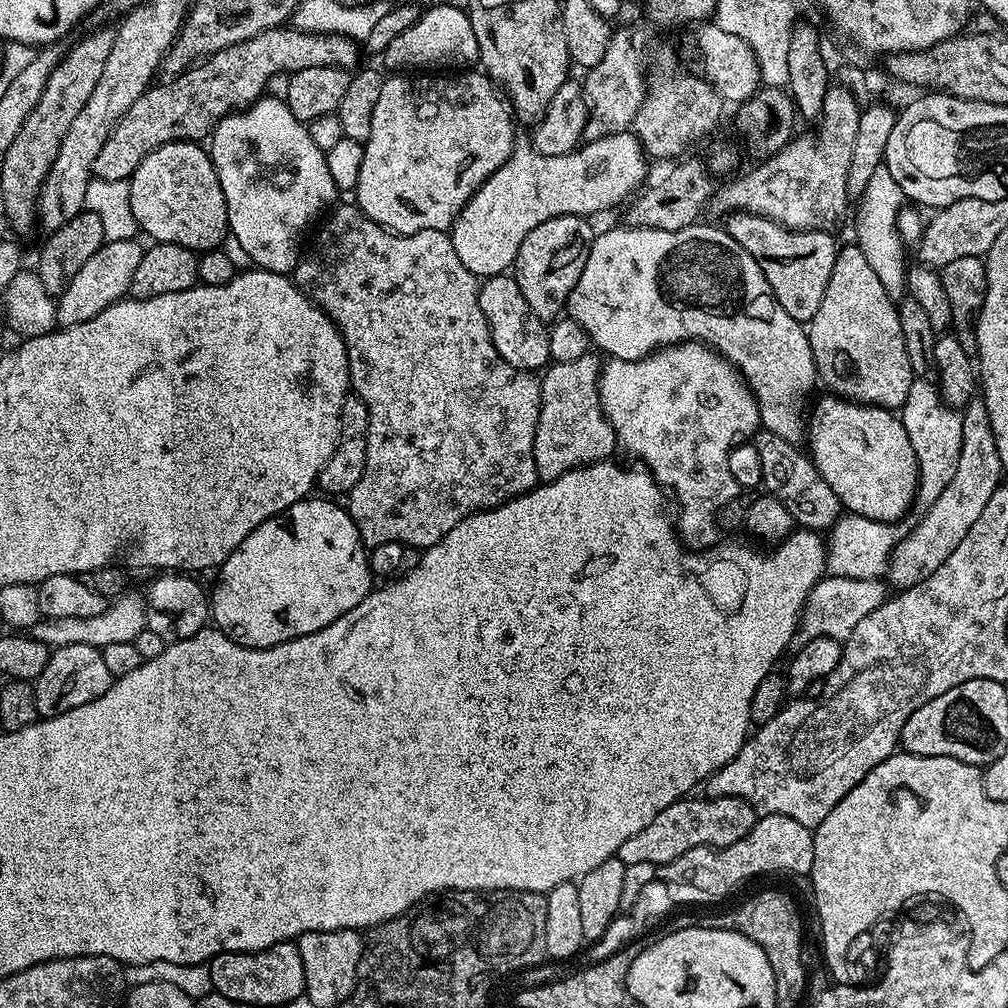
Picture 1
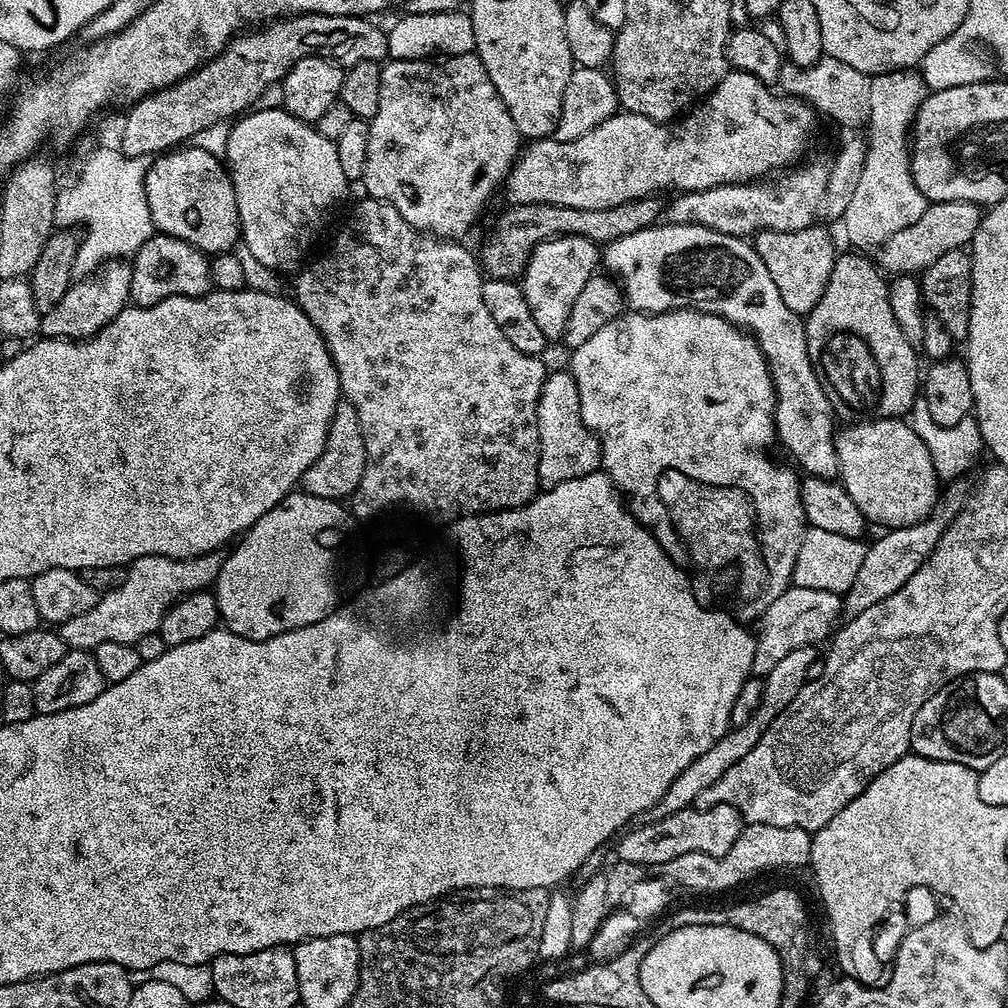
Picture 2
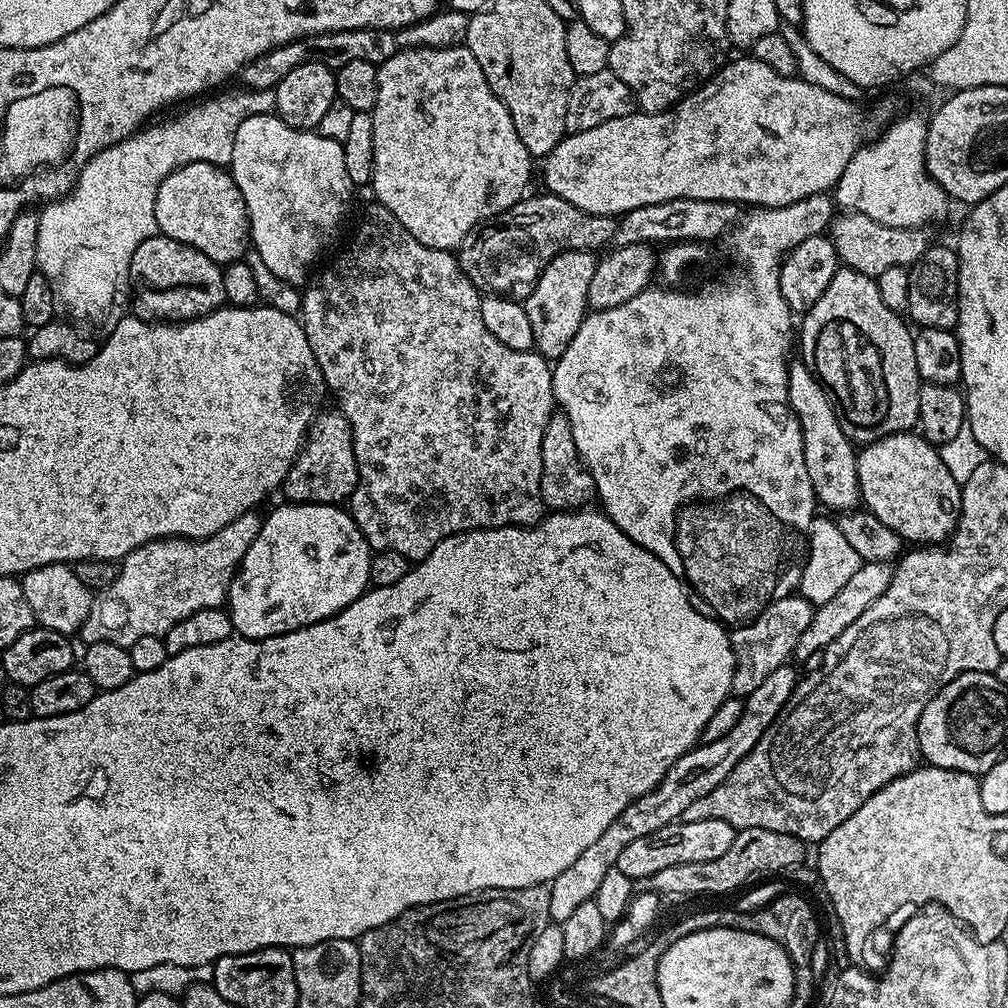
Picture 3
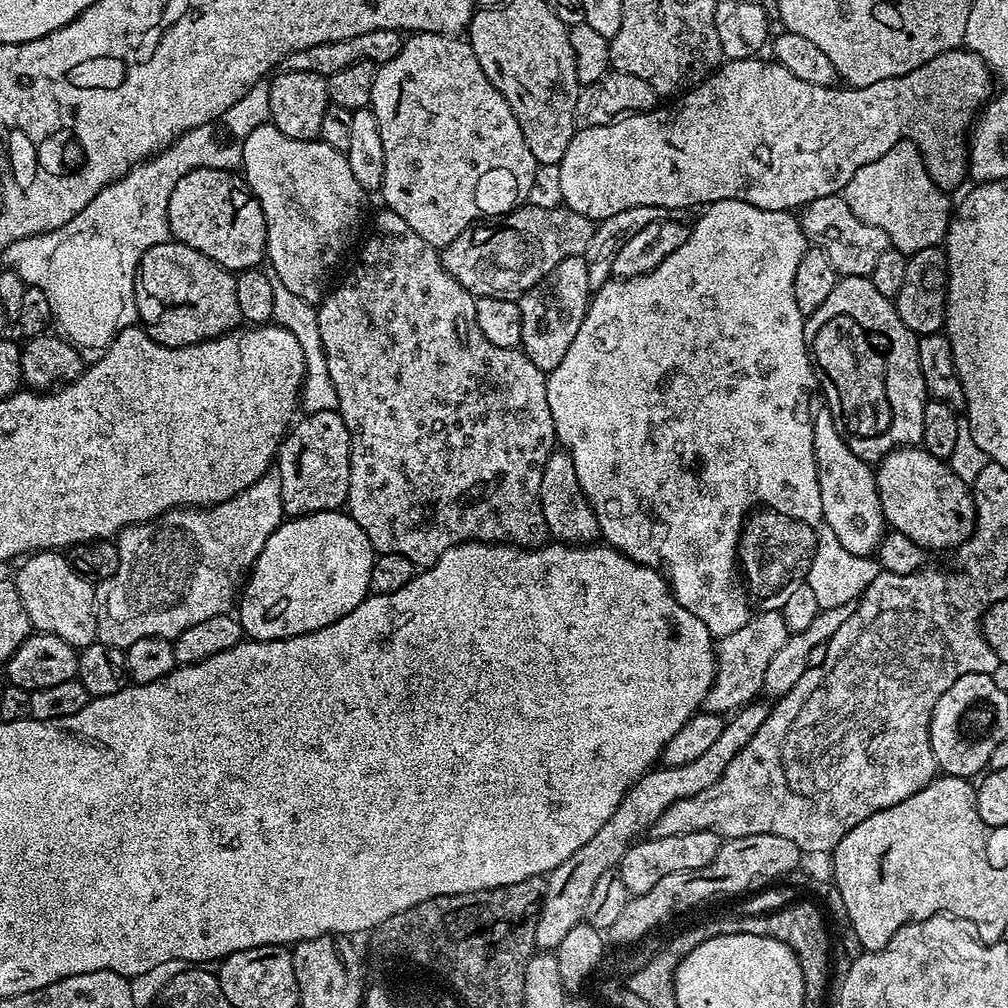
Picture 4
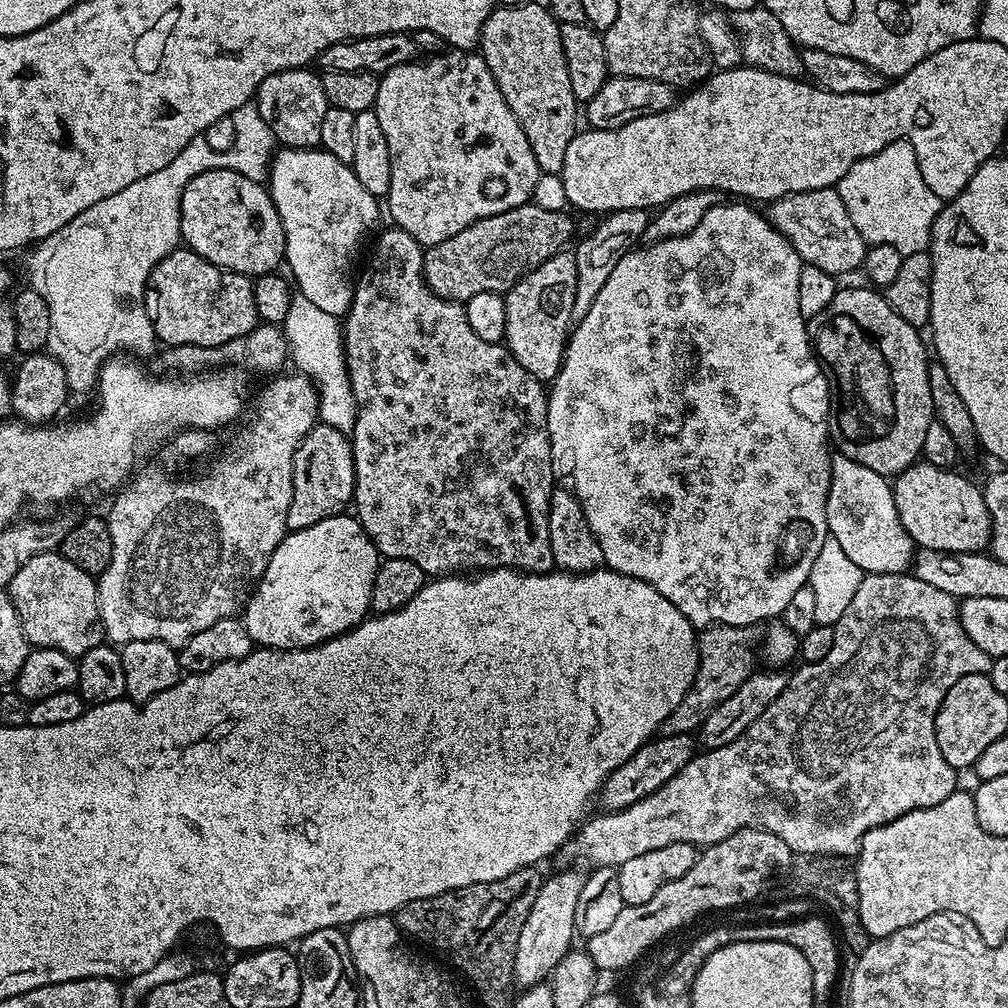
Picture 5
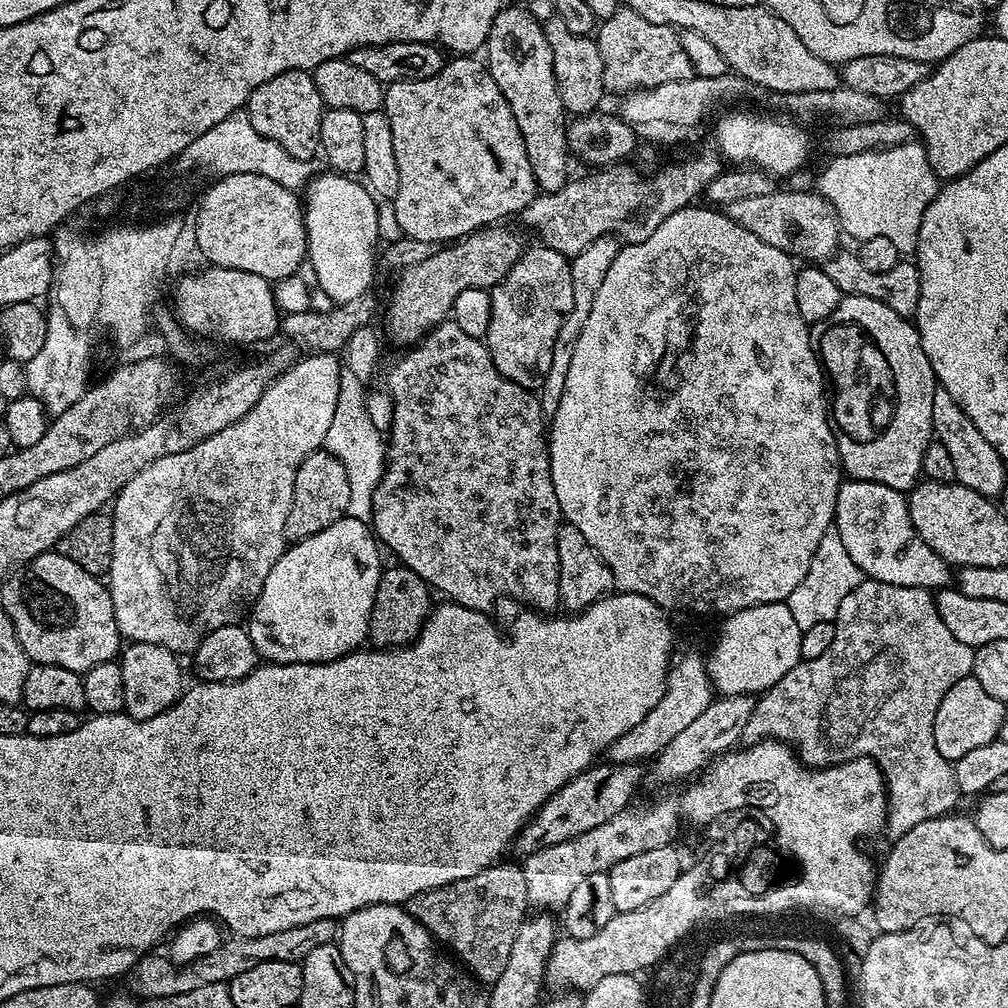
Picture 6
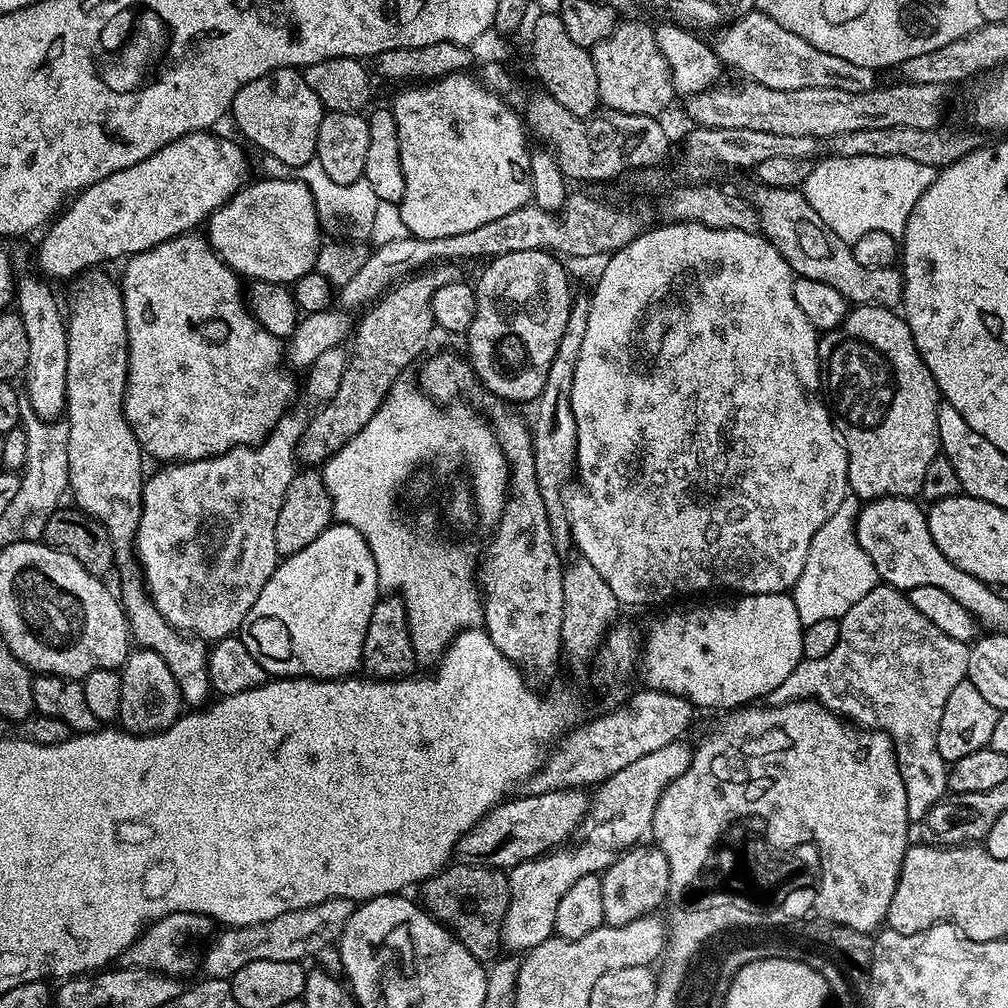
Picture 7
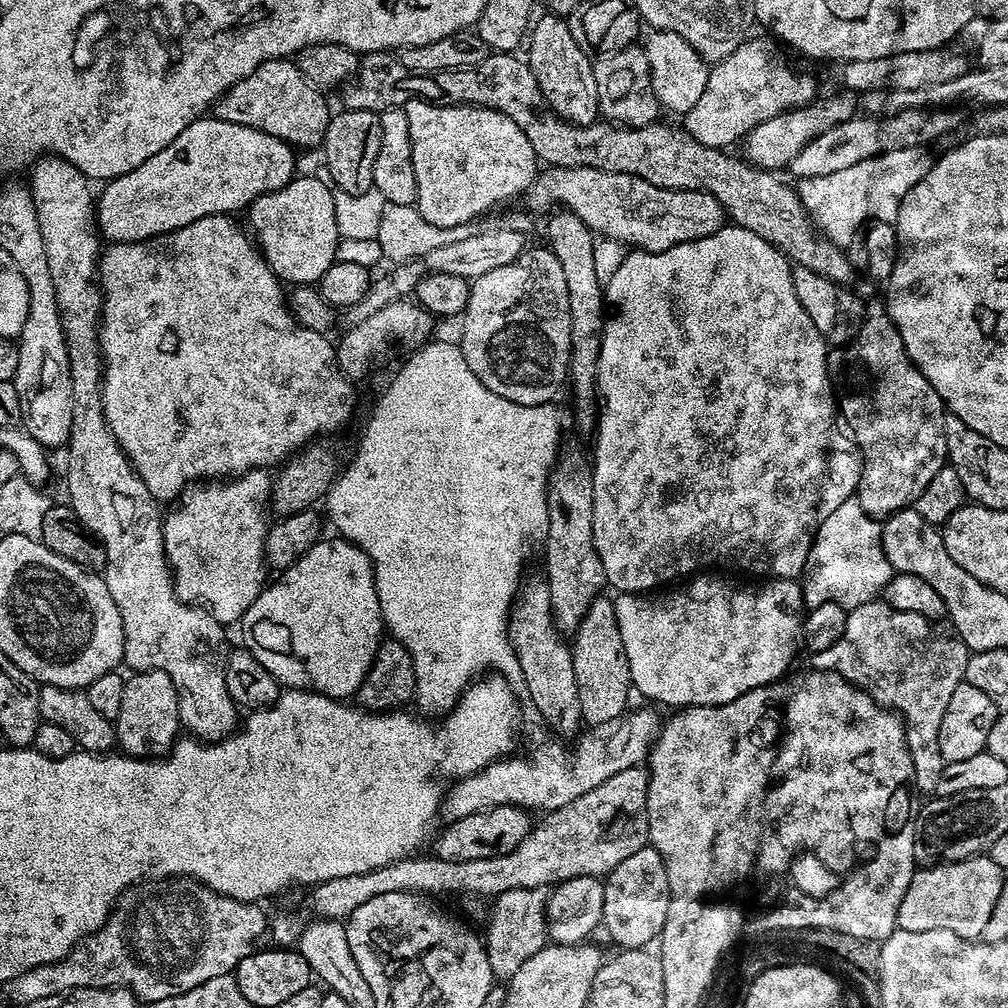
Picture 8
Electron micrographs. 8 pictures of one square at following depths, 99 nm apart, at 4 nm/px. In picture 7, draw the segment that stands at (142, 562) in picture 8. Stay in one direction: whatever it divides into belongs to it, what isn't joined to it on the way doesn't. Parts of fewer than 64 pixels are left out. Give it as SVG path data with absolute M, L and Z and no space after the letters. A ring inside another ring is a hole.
M88 270L83 274L77 275L71 281L73 292L72 301L66 304L66 323L68 326L68 357L66 358L66 423L68 426L68 486L70 496L73 496L75 507L79 508L87 516L92 516L96 520L100 520L105 526L112 539L112 545L116 547L115 571L120 571L120 592L118 588L118 599L120 605L124 608L124 614L128 617L128 630L131 639L135 641L140 648L149 648L150 651L158 654L164 662L169 666L170 672L174 676L174 681L180 687L180 694L183 696L183 703L188 706L204 706L209 703L210 693L212 692L212 683L208 677L208 654L209 645L200 637L180 632L177 628L172 628L166 622L166 618L162 618L162 614L154 606L151 596L148 595L144 582L140 565L134 555L134 545L136 542L136 531L138 530L138 522L142 514L142 494L144 493L144 481L146 479L146 471L144 472L143 460L146 460L145 453L142 451L140 443L136 441L135 434L130 430L130 426L124 417L124 391L126 390L126 382L128 381L128 335L126 334L126 314L124 313L124 295L120 293L119 285L112 279L107 280L103 276L103 271Z

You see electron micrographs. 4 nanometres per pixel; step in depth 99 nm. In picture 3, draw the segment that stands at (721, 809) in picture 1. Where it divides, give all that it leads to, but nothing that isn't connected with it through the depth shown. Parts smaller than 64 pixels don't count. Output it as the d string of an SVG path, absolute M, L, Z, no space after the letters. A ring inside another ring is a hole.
M702 818L698 822L686 822L681 819L674 824L662 826L662 830L654 830L654 834L646 834L646 838L638 838L630 842L630 846L618 854L616 868L626 874L633 882L646 882L658 870L666 870L666 866L682 866L694 862L714 862L734 846L737 828L730 822L722 822L722 818Z

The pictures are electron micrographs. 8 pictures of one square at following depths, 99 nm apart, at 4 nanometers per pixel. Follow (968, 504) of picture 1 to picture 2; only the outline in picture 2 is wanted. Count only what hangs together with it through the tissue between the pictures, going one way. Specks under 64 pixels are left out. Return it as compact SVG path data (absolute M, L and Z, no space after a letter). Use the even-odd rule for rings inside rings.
M964 478L953 479L943 489L942 503L927 520L905 528L885 531L883 533L885 536L880 536L873 544L867 545L862 560L862 570L858 570L858 578L850 586L850 590L843 593L842 596L842 608L849 617L862 614L862 610L882 602L882 598L890 598L890 594L894 594L898 590L902 590L902 586L906 586L906 582L910 582L910 578L914 578L916 571L923 564L928 563L932 551L939 546L948 525L955 520L970 495L970 484L968 488L966 481L967 479Z

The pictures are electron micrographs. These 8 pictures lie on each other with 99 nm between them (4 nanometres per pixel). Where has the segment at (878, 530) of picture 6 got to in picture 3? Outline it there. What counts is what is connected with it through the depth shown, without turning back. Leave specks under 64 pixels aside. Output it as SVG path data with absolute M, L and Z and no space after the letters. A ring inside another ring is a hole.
M800 358L793 359L788 366L788 401L790 402L792 409L795 410L796 417L800 419L800 429L802 430L802 450L806 454L806 470L810 474L810 486L814 490L817 501L819 501L823 507L825 504L826 507L833 508L833 513L836 514L855 509L857 505L861 503L860 487L858 486L858 468L856 466L857 449L854 447L852 441L848 439L847 434L838 426L838 414L834 414L834 406L830 402L826 390L820 384L819 380L816 379L815 371L805 366L803 359Z

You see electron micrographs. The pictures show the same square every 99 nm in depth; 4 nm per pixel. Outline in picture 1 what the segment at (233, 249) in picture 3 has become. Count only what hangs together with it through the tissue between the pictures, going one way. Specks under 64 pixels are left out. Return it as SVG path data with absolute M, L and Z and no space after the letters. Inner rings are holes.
M175 140L172 144L158 146L133 170L128 180L130 190L130 210L136 219L137 229L149 236L149 241L157 244L177 244L197 254L219 248L225 236L229 235L228 211L218 174L212 165L211 155L204 152L199 143L186 140Z

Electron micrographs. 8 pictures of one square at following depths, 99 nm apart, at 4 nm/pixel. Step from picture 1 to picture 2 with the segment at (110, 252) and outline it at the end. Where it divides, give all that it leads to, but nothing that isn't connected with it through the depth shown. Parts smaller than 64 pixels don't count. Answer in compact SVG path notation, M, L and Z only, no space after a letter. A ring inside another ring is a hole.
M124 258L105 263L95 274L77 279L62 294L62 302L41 315L39 335L49 340L89 340L124 311L132 295L131 281L132 265Z

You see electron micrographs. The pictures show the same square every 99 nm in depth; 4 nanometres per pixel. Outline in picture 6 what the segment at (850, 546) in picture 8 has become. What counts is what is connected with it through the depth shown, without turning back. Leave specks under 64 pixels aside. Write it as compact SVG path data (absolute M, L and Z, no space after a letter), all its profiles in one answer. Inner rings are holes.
M834 530L825 532L822 542L818 542L818 550L814 550L806 578L802 578L802 582L798 582L798 586L794 586L794 590L788 595L786 603L790 614L794 614L794 622L798 622L803 630L820 622L835 621L842 602L846 602L846 594L858 587L861 579L861 570L854 566L854 558L850 558L842 538Z

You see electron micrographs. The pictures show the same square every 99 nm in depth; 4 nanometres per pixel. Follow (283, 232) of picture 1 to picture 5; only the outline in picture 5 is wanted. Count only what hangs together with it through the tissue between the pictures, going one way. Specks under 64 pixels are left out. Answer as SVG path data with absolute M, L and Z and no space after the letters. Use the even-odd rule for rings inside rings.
M317 146L314 148L286 148L281 147L279 151L271 157L270 167L268 169L266 187L268 193L272 196L274 206L278 210L278 218L282 218L282 230L284 231L284 258L286 268L292 271L291 279L296 279L295 287L298 289L299 295L310 298L310 302L314 302L314 306L326 310L326 314L337 318L343 318L348 315L348 307L352 304L352 290L354 287L354 271L352 272L352 263L356 260L356 251L360 248L360 243L364 240L364 235L371 230L379 218L380 212L382 216L382 208L378 205L377 197L370 194L370 190L366 190L366 186L362 186L362 182L358 182L358 178L354 174L351 164L346 162L338 162L338 158L334 158L334 154L325 152L323 148Z

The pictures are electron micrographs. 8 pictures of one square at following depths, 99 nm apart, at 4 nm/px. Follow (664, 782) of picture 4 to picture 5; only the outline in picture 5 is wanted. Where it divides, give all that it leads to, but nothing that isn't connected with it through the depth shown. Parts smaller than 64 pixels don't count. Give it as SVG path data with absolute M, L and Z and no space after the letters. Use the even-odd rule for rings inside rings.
M564 870L568 872L558 872L554 876L548 876L545 879L543 886L538 890L538 898L534 898L534 906L530 906L530 914L526 914L526 923L522 926L522 934L518 934L518 950L514 950L514 981L521 989L533 988L536 984L543 984L545 981L551 977L552 972L558 966L558 962L562 962L562 958L566 955L567 952L573 951L574 937L576 936L576 927L574 926L574 910L578 907L578 894L582 894L582 886L584 885L585 873L581 872L572 872L576 870Z

